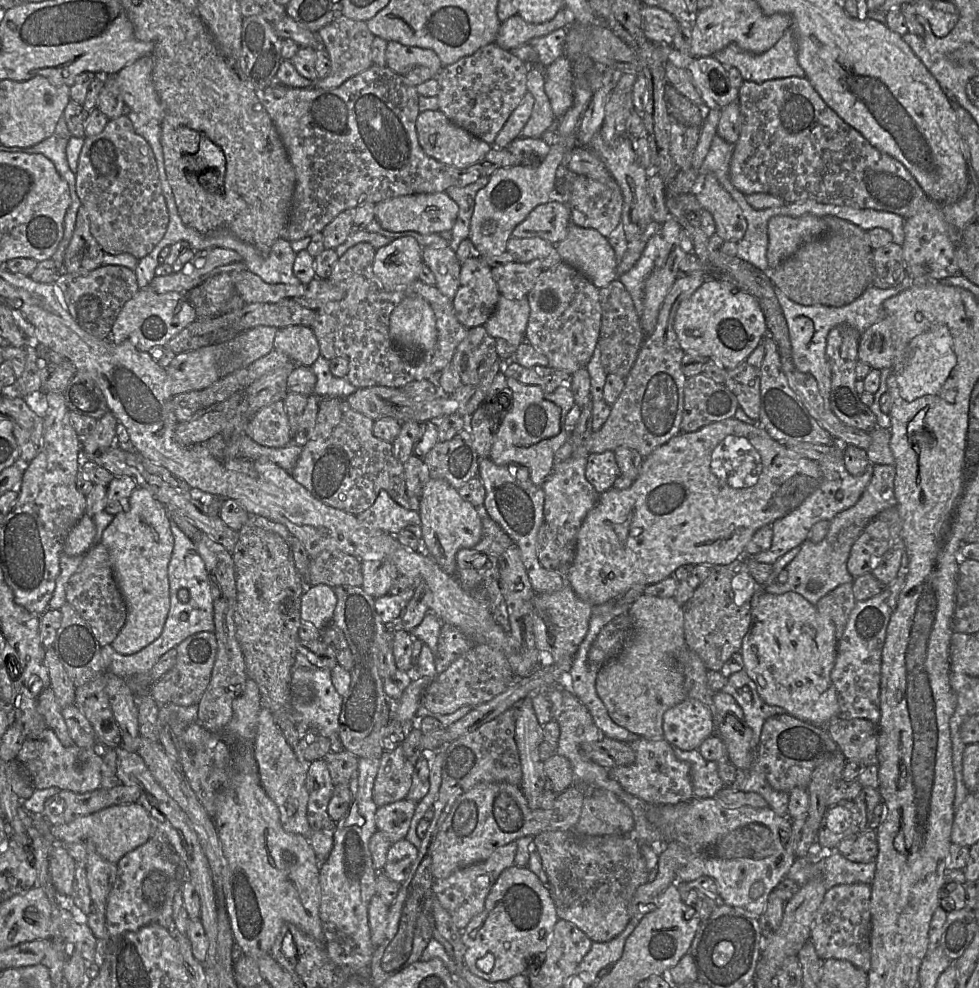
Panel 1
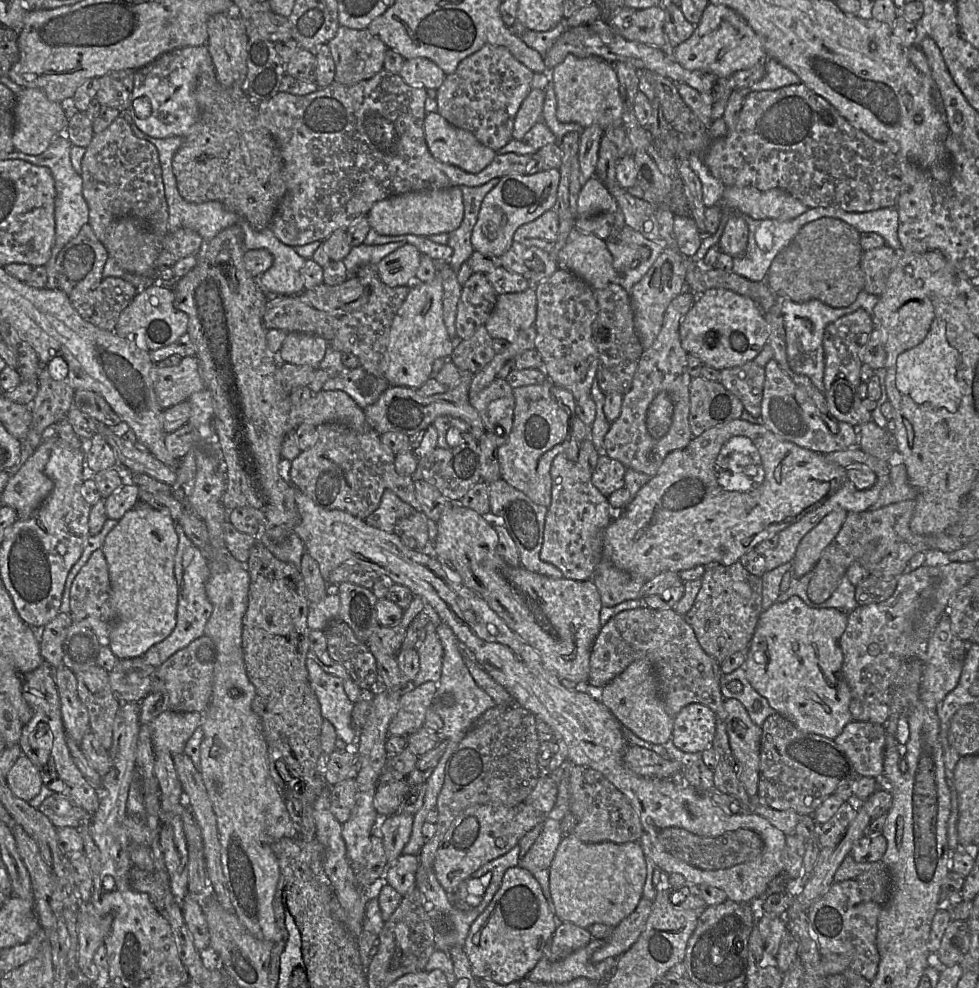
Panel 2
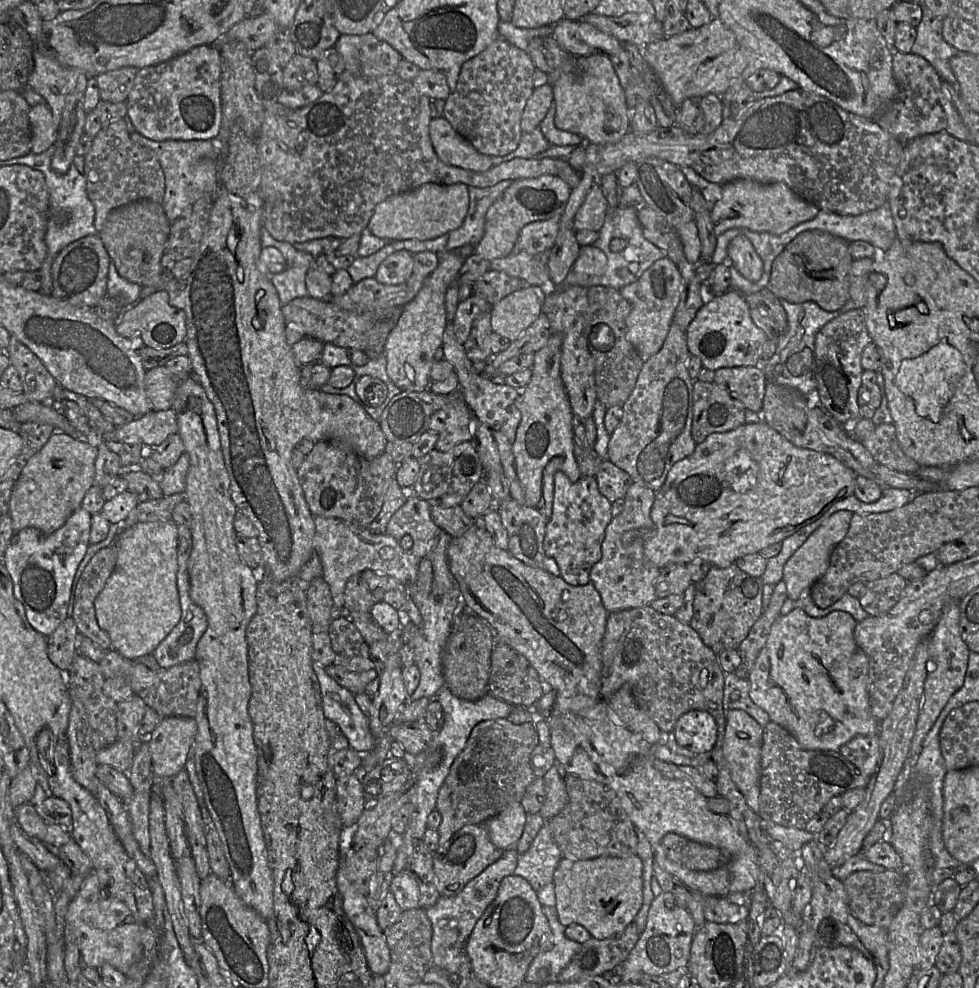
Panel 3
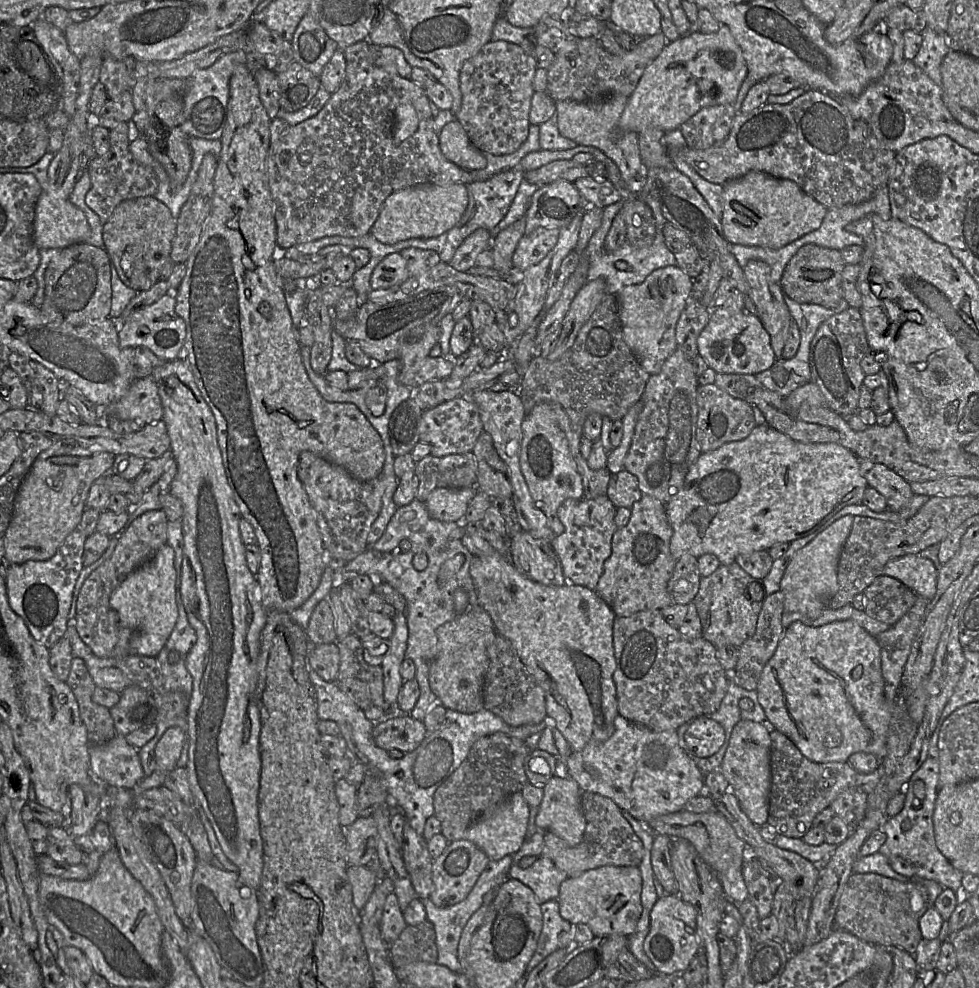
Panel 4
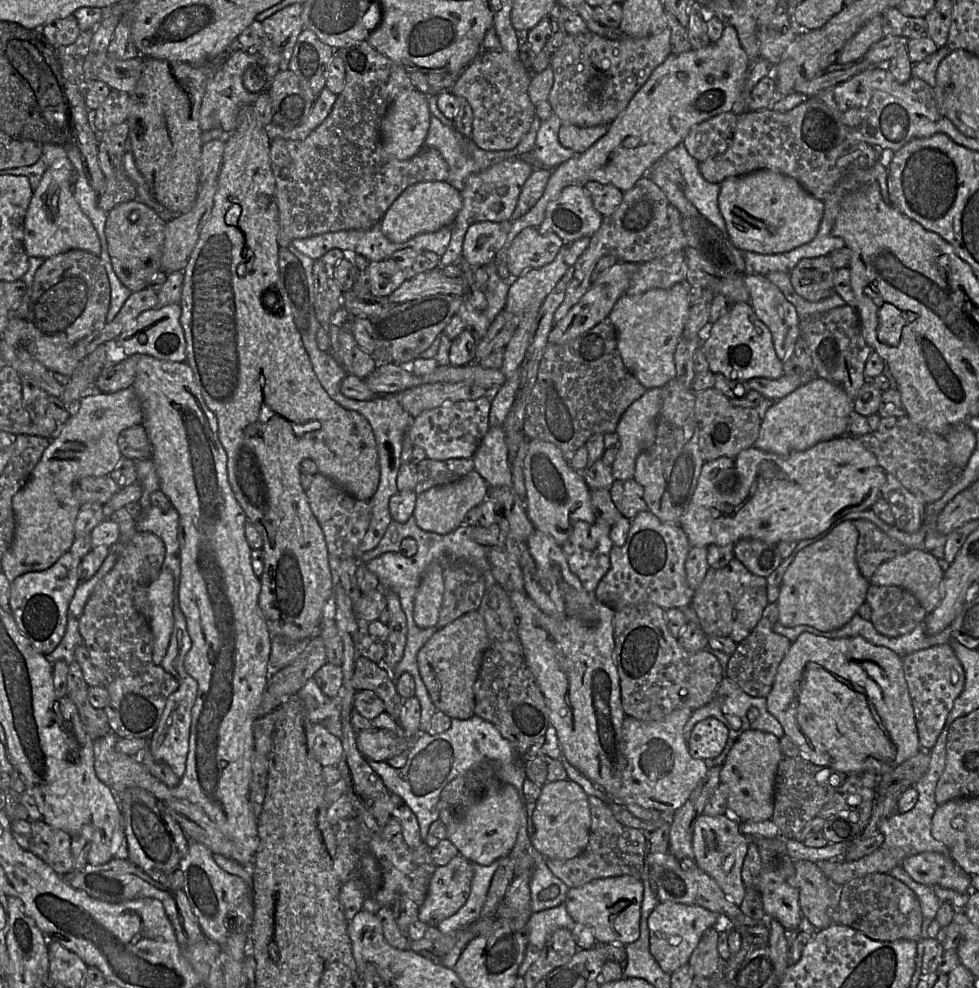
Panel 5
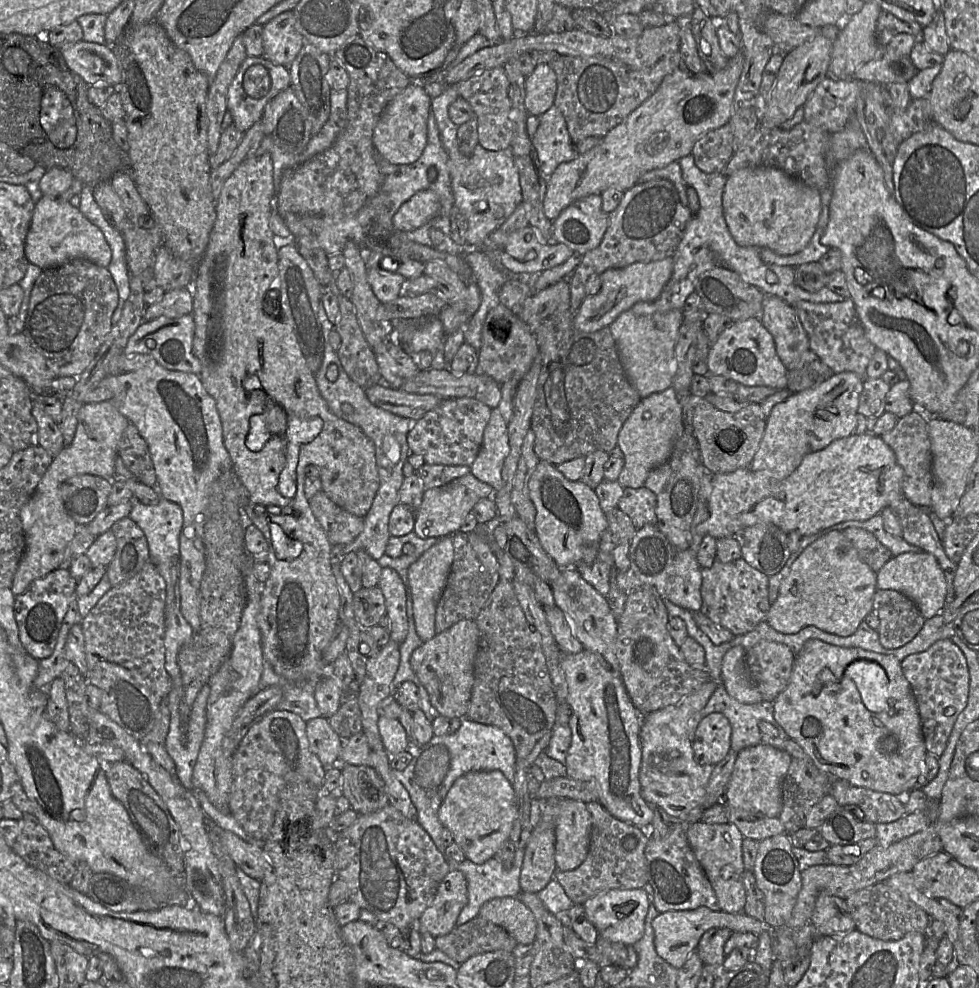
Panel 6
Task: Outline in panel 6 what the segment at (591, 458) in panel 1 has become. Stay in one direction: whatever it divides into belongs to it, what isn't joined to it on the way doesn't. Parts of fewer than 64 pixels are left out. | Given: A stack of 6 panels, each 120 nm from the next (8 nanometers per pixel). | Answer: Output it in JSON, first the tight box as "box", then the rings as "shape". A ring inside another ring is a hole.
{"box":[618,488,657,531],"shape":[[[623,488],[618,508],[632,521],[636,531],[645,525],[657,525],[656,496],[648,488]]]}

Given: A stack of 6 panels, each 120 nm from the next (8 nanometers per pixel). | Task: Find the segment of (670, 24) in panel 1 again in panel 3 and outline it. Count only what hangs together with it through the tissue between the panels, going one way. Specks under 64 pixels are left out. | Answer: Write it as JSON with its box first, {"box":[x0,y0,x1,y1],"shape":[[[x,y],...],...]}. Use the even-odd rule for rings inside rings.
{"box":[581,13,665,47],"shape":[[[590,13],[581,20],[615,37],[621,43],[631,42],[644,47],[665,36],[662,22],[655,15],[647,13],[625,13],[619,17]]]}

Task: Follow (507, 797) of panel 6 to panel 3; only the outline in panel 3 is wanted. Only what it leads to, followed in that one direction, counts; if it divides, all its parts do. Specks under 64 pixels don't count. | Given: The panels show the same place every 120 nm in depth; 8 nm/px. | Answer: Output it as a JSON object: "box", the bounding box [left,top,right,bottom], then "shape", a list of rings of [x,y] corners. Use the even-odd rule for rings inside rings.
{"box":[485,802,527,850],"shape":[[[520,802],[512,803],[485,823],[491,842],[500,850],[513,848],[522,836],[527,813]]]}

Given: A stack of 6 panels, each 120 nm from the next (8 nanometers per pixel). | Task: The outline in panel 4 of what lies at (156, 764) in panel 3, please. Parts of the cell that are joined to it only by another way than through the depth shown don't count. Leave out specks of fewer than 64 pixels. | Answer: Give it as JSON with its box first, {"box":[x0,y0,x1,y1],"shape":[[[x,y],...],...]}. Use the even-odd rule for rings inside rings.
{"box":[132,723,188,794],"shape":[[[188,723],[187,732],[180,727],[170,727],[165,731],[155,747],[155,769],[151,775],[132,788],[135,794],[163,786],[168,773],[176,768],[187,738]]]}

